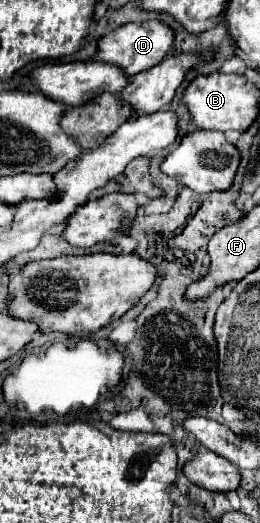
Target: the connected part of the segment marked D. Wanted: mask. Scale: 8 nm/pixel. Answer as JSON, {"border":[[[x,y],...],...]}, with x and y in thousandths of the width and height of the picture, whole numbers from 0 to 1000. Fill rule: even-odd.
{"border":[[[573,38],[573,42],[504,42],[442,54],[435,61],[412,61],[381,73],[373,80],[373,111],[419,122],[458,126],[488,149],[588,130],[612,122],[642,99],[658,96],[665,84],[665,61],[612,38]]]}

